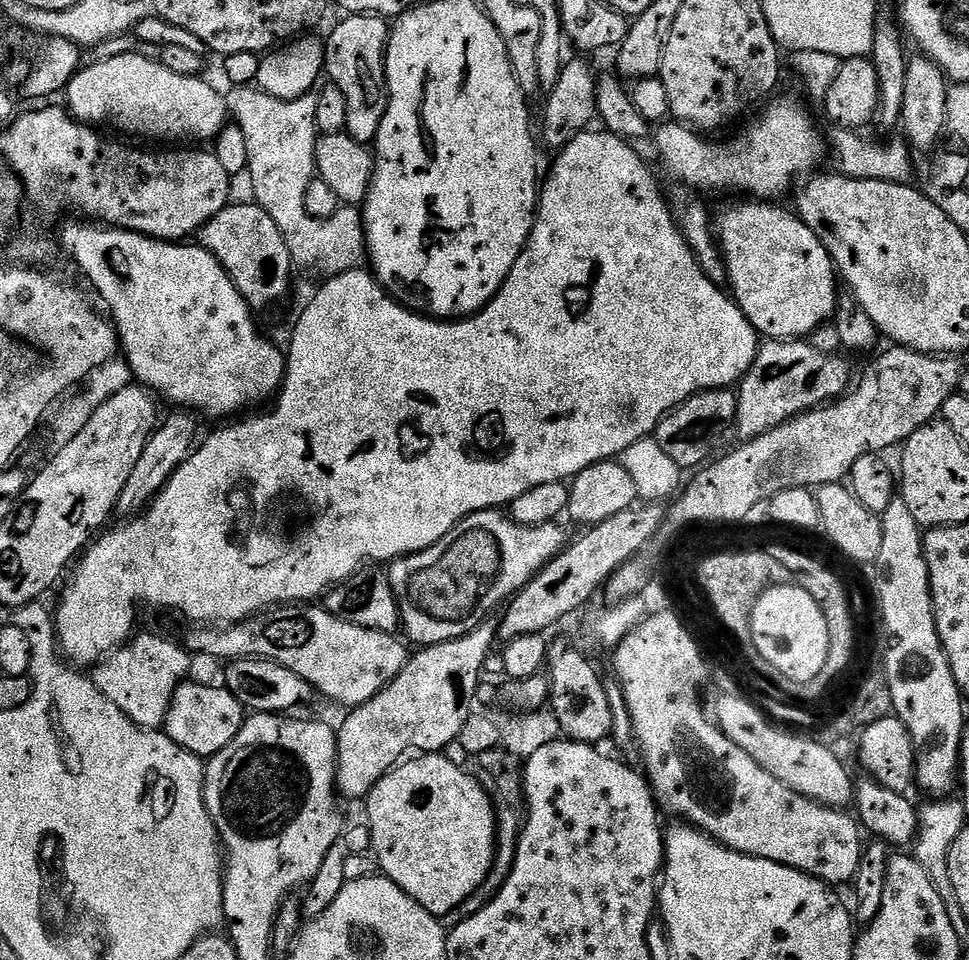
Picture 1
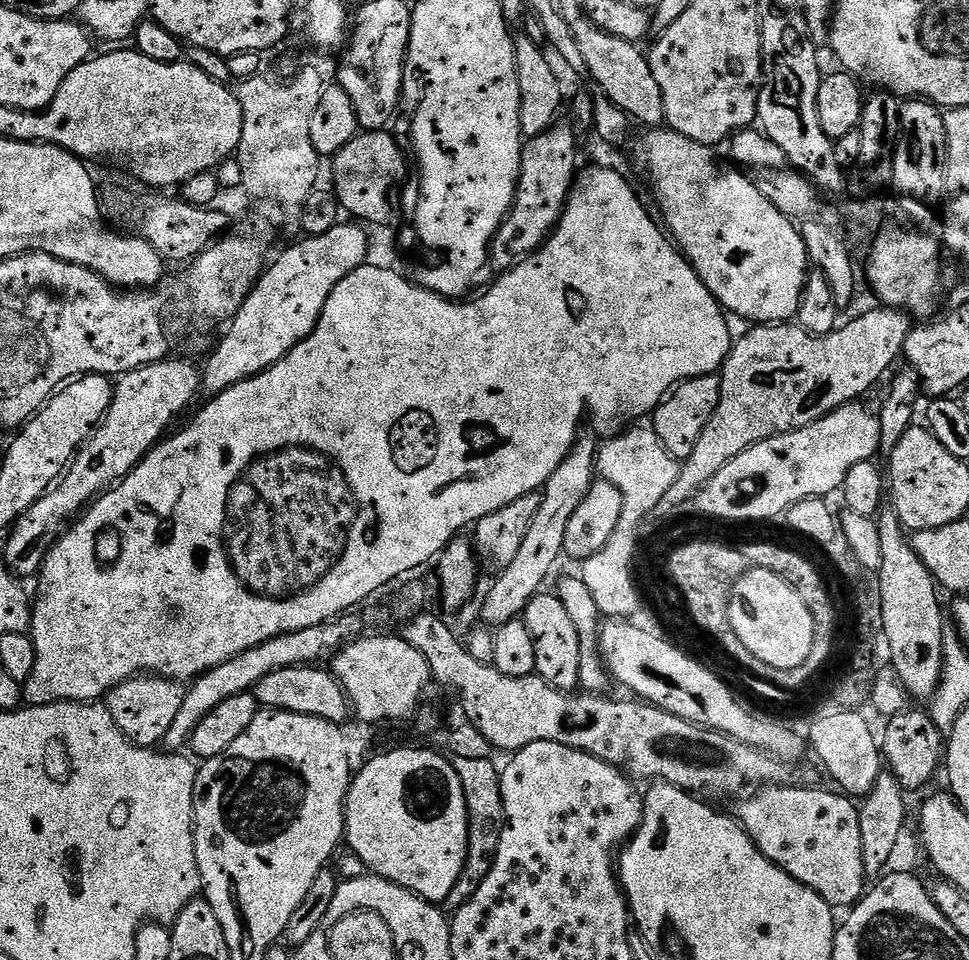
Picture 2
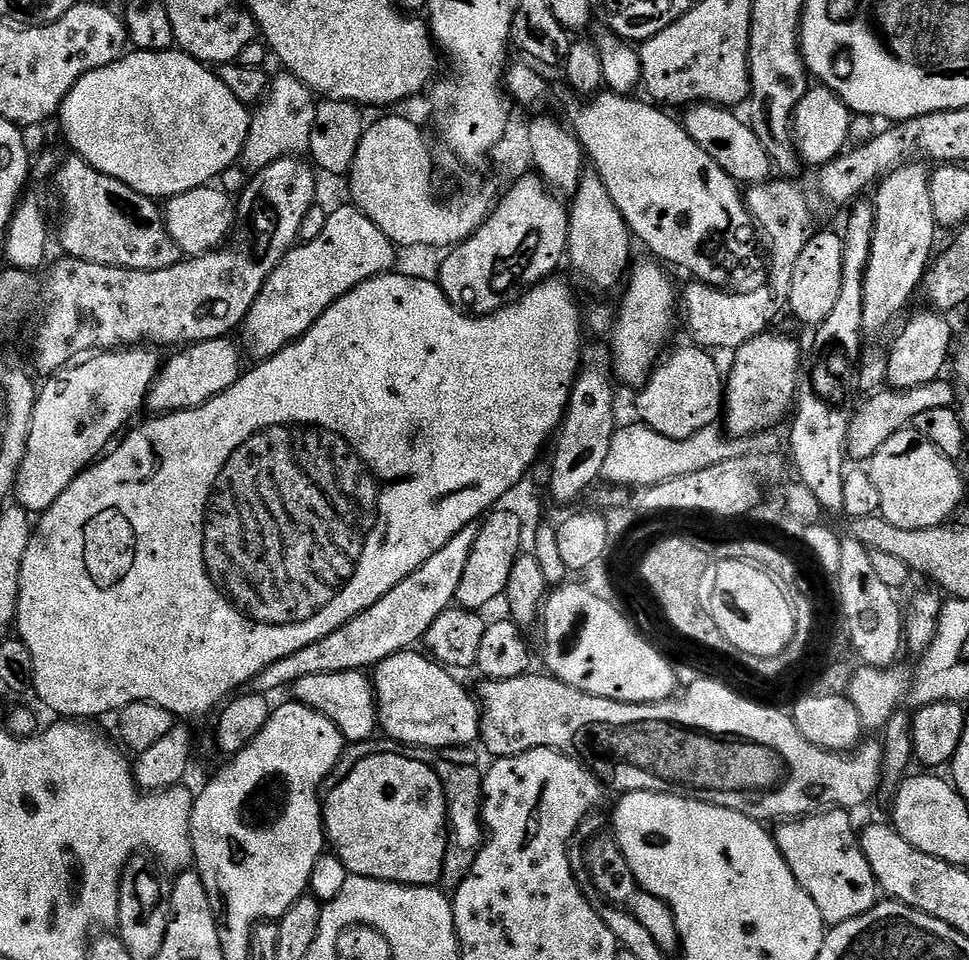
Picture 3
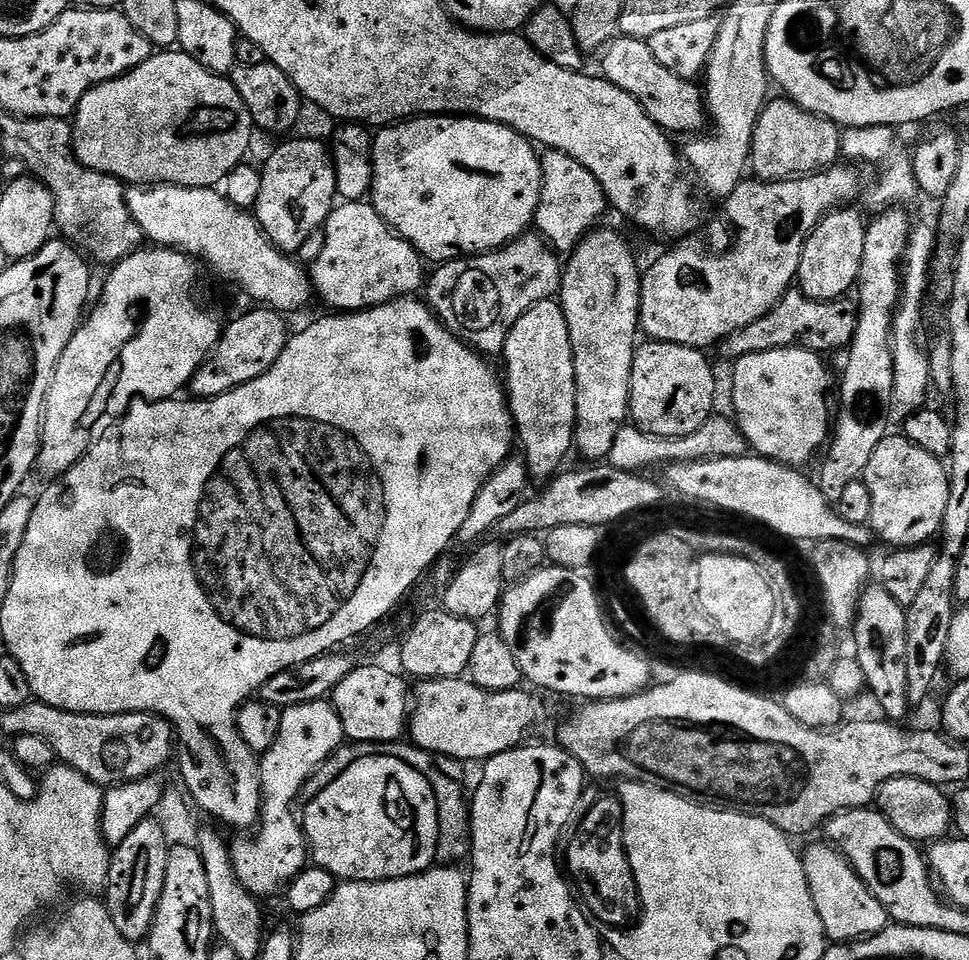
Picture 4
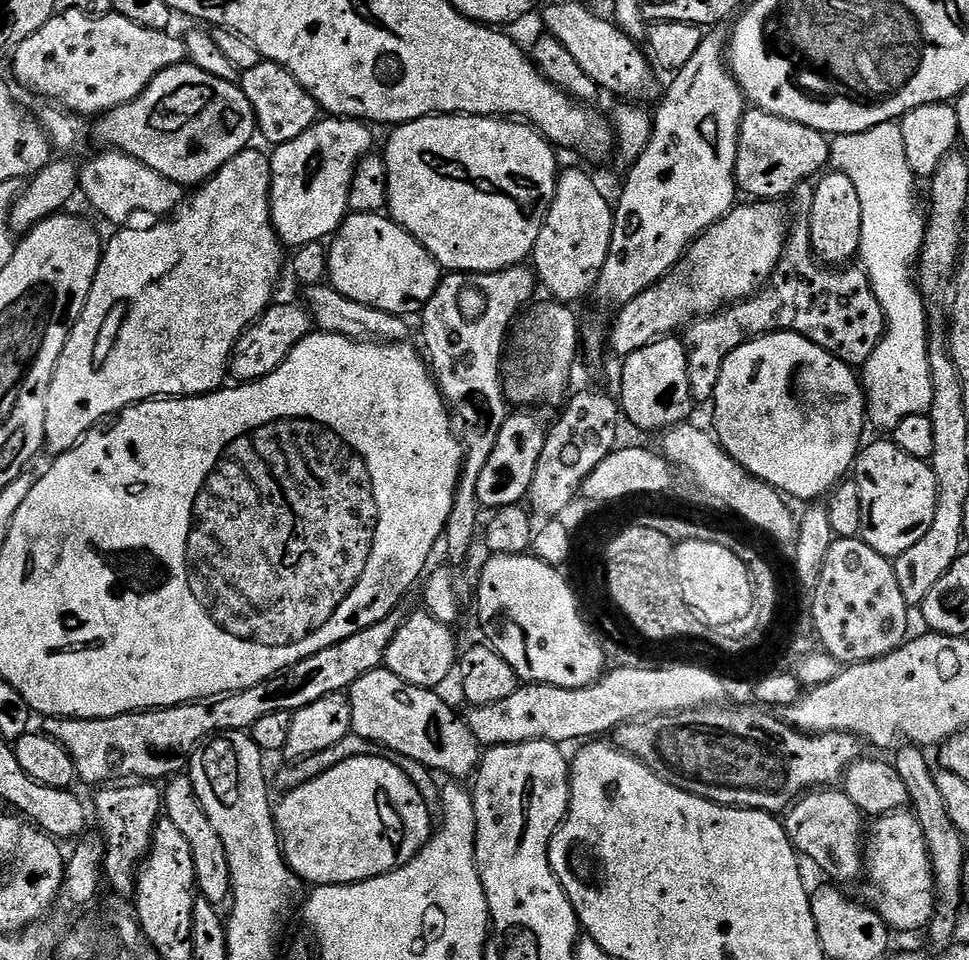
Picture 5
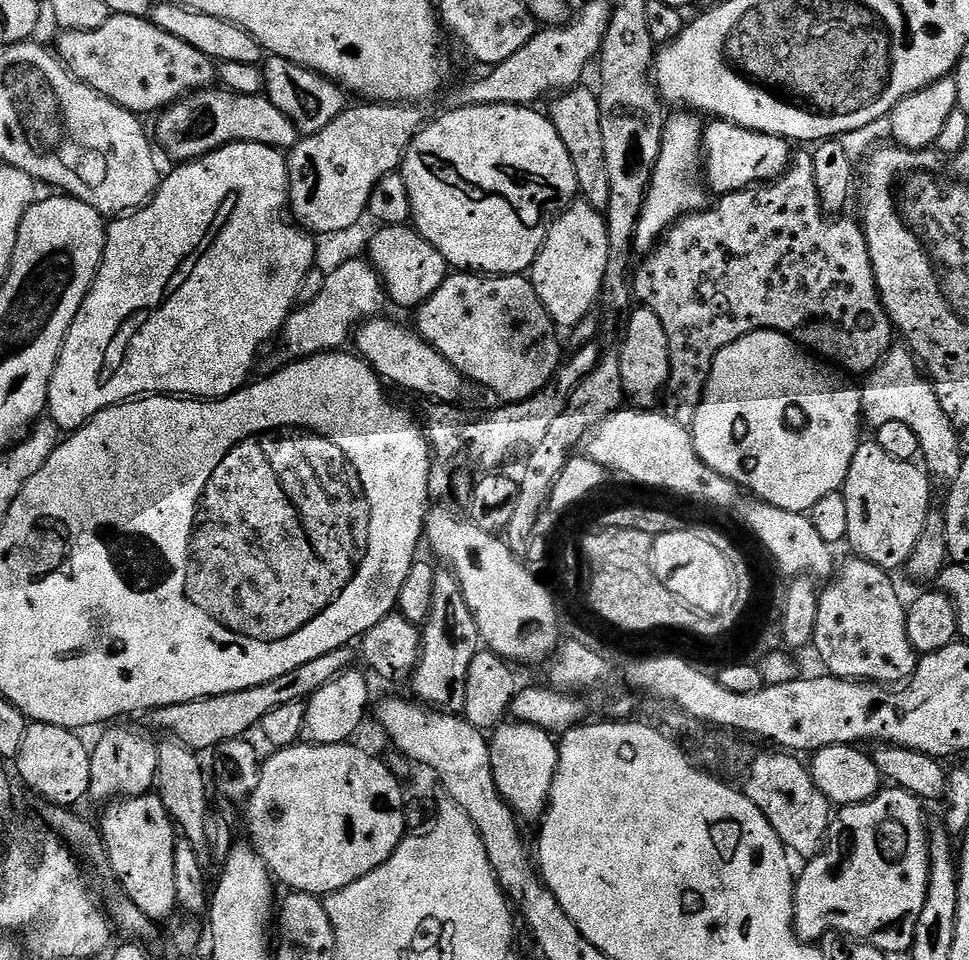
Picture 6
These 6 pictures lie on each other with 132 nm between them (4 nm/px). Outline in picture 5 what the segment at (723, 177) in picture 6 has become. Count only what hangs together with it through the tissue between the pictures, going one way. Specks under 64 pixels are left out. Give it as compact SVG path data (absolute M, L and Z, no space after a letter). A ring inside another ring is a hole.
M749 107L740 123L736 187L753 201L779 201L784 198L780 196L791 197L801 184L813 179L812 175L815 177L825 171L829 163L829 147L830 140L825 133L798 122L790 122L761 108Z

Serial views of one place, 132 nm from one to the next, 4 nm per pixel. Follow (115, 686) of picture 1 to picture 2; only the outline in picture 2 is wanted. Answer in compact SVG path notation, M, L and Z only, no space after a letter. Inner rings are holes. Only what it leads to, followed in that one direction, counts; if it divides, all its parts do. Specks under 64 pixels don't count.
M141 674L119 684L105 696L104 705L115 725L122 730L125 737L141 748L157 747L164 739L179 707L185 697L185 687L179 681L168 680L161 676Z

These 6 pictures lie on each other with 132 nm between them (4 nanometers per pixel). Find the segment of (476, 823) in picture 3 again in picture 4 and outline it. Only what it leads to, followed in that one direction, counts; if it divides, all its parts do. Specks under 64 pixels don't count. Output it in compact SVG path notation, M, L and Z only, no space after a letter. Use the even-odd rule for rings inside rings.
M345 742L341 744L338 750L334 750L330 754L330 758L326 758L326 762L322 762L314 770L314 774L310 774L310 778L306 778L306 782L302 782L302 788L298 790L296 795L296 804L303 806L310 803L314 798L318 798L318 794L322 794L322 790L326 790L326 786L330 782L334 782L334 778L338 778L338 774L342 774L342 770L354 766L356 760L361 760L367 756L393 756L398 758L402 762L406 762L406 766L414 766L414 770L418 770L418 774L422 774L426 778L426 782L430 782L430 790L434 790L434 798L438 802L436 859L444 866L455 865L460 862L456 860L462 859L463 856L465 859L472 846L472 810L466 790L461 784L449 778L448 775L442 774L440 761L433 753L411 742L393 742L390 744Z

